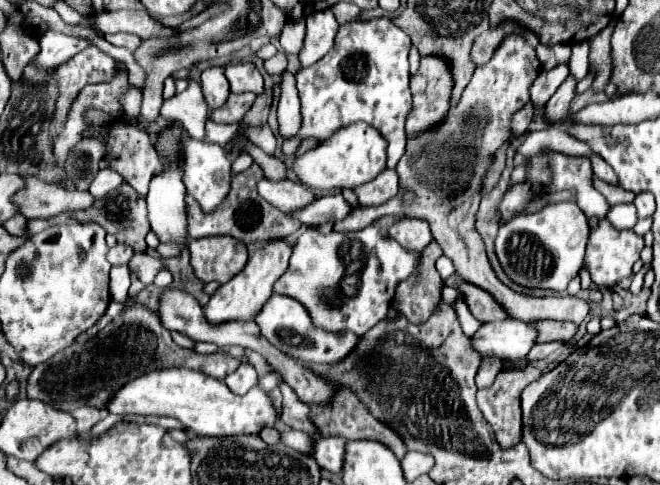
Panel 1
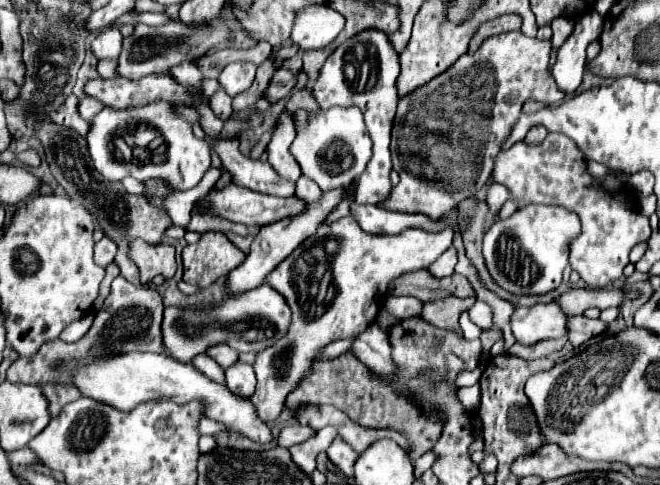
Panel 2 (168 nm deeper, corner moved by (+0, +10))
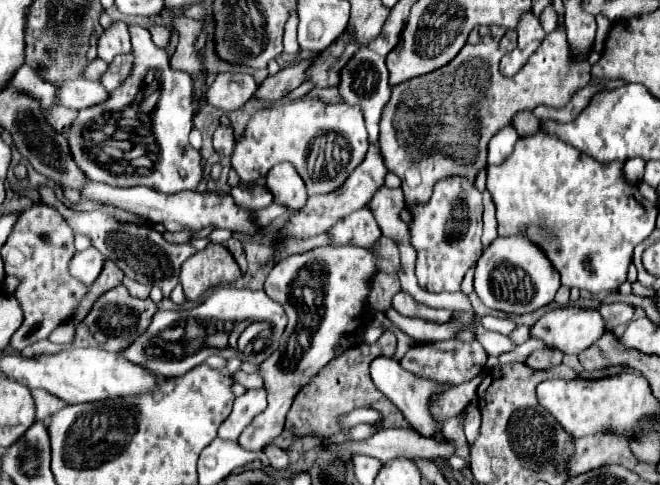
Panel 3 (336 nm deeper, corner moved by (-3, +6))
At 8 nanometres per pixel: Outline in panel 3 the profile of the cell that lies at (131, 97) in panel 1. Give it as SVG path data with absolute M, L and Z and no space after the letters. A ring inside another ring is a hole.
M97 58L93 64L89 64L85 68L85 78L87 80L99 80L105 72L107 72L107 62L101 60L101 58Z

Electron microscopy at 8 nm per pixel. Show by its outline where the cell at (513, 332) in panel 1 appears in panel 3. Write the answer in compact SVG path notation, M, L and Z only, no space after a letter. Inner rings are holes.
M597 295L585 296L573 306L555 306L553 310L545 312L531 326L531 338L541 340L547 348L561 350L565 354L579 354L583 348L589 348L605 332L605 324L599 314L601 299Z

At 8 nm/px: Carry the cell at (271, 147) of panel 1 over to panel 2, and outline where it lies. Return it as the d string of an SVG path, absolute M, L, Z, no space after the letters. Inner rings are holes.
M152 74L140 80L126 78L92 78L84 86L86 96L96 98L104 106L128 108L128 106L144 106L156 98L164 98L176 104L190 106L190 92L176 84L176 80L168 74Z

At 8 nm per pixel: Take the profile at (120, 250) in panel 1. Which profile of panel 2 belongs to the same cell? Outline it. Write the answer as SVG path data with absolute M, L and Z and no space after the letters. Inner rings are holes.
M104 236L100 242L94 244L94 260L102 268L106 268L110 262L114 262L114 256L116 256L116 242L114 240Z

